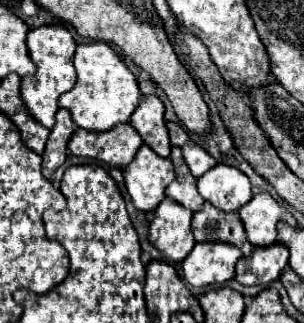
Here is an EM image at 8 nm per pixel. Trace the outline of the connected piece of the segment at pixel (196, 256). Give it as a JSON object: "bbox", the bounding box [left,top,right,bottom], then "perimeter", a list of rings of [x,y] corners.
{"bbox":[182,242,240,286],"perimeter":[[[198,242],[192,252],[182,260],[184,280],[192,286],[224,284],[234,278],[234,266],[240,258],[236,246],[224,242]]]}

